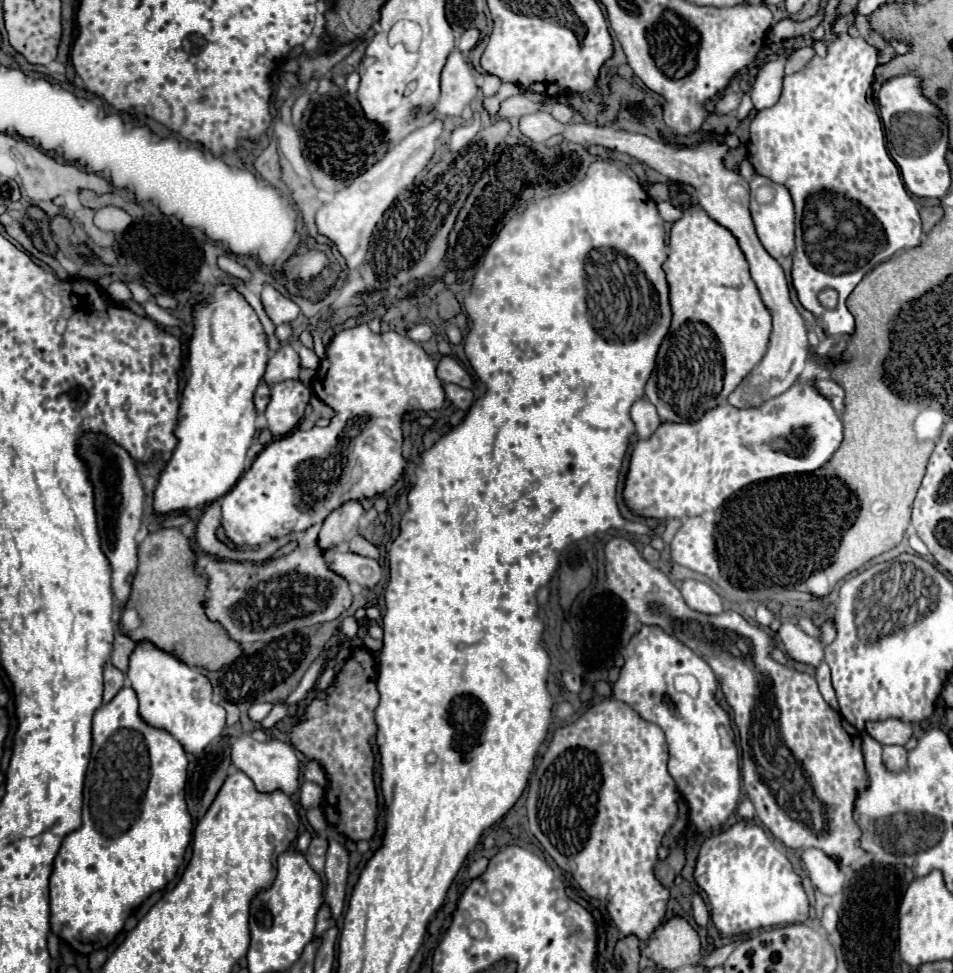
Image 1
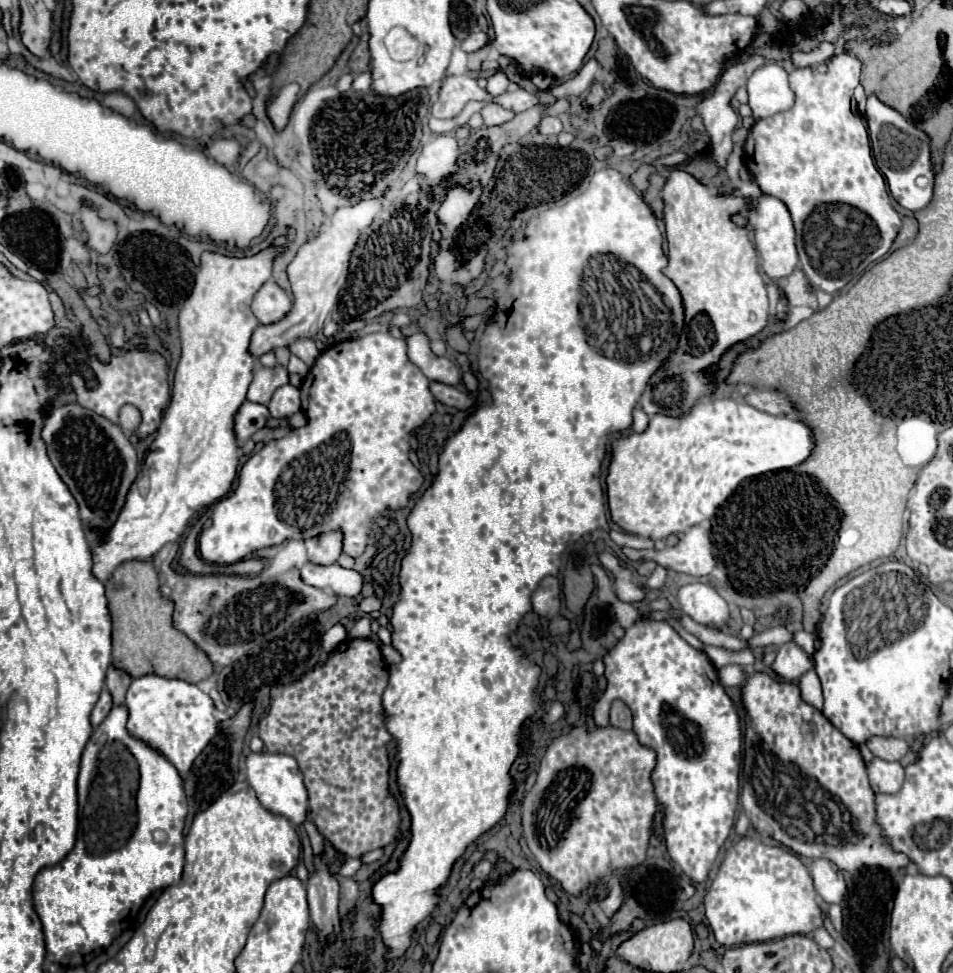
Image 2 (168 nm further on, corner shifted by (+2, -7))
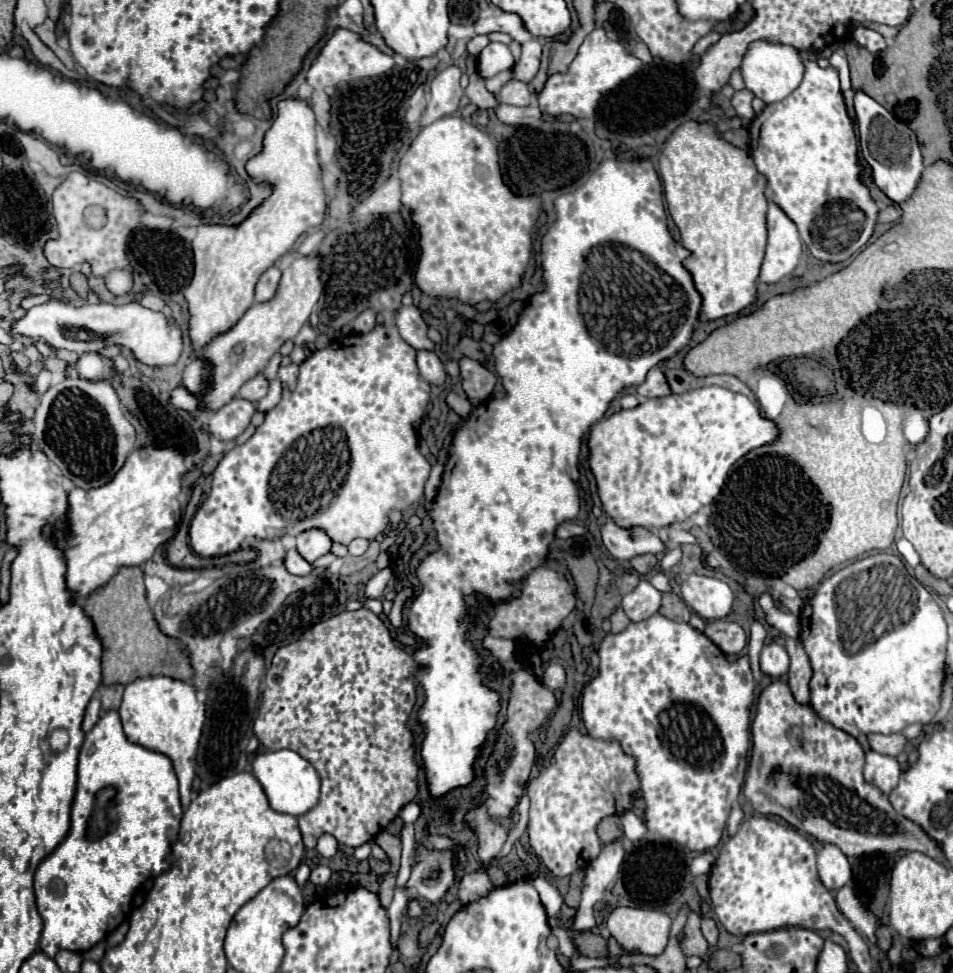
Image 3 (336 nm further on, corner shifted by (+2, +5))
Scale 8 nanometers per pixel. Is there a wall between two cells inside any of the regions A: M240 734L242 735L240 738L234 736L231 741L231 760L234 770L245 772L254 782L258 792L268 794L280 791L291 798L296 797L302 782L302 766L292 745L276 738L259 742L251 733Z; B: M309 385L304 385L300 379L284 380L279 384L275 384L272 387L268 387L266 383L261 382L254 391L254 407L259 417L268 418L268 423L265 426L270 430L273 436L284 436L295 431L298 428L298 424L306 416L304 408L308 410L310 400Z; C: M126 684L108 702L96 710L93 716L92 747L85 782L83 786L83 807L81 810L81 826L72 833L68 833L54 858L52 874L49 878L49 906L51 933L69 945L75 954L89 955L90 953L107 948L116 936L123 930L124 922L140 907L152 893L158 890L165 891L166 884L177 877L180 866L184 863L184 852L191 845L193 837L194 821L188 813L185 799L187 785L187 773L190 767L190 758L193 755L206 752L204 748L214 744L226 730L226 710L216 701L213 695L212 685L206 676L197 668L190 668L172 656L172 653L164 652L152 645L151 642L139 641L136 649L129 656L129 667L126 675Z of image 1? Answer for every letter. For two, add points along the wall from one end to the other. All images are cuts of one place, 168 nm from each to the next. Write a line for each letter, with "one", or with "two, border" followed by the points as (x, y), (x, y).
A: one
B: two, border (270, 387), (269, 401), (262, 412), (262, 416)
C: two, border (127, 682), (137, 697), (139, 715), (150, 725), (165, 729), (190, 757)

